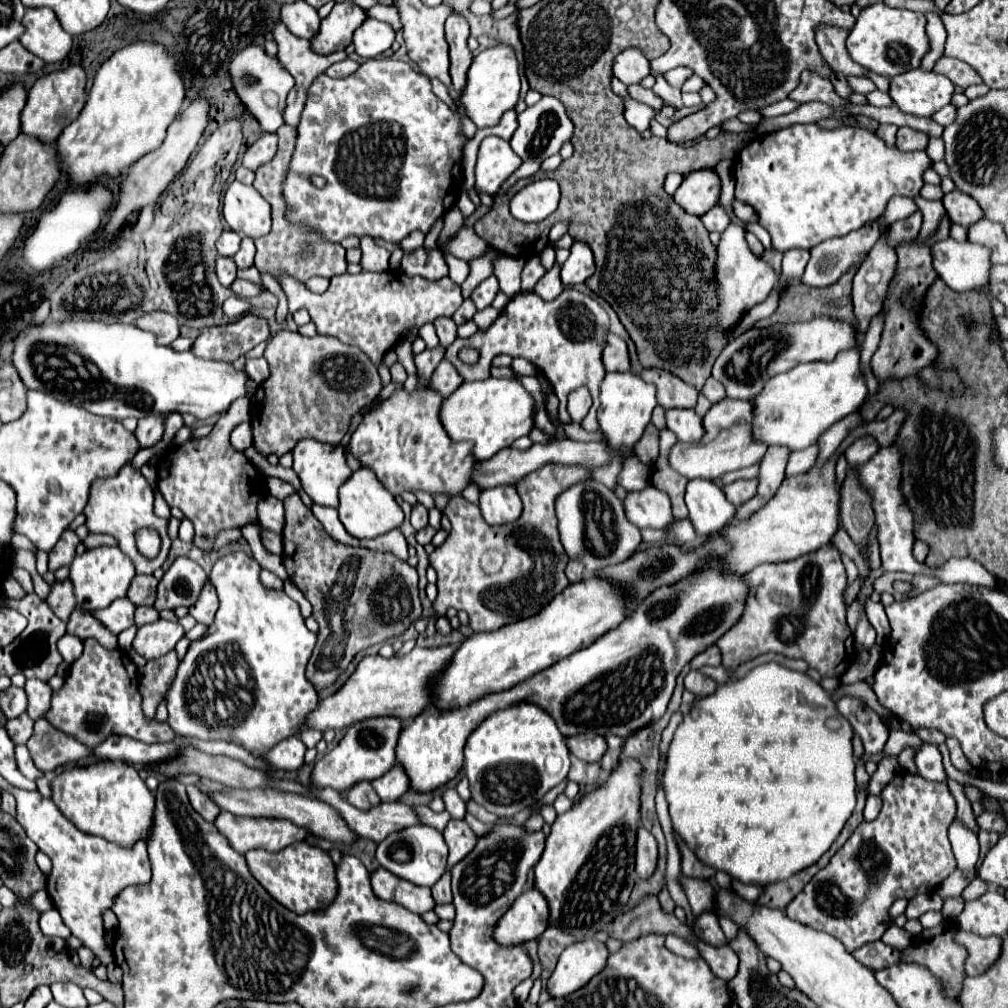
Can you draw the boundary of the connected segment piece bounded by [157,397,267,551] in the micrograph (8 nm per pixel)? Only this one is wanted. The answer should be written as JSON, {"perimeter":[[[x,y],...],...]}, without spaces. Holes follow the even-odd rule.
{"perimeter":[[[235,399],[227,413],[213,425],[211,433],[199,441],[187,441],[167,451],[157,465],[157,485],[169,507],[177,507],[195,525],[193,545],[211,551],[215,535],[223,529],[257,523],[257,503],[265,495],[265,475],[229,443],[229,433],[243,421],[251,421],[251,401]],[[249,487],[255,487],[253,491]]]}

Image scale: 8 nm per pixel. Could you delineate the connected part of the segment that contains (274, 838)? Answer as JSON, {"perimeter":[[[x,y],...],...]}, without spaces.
{"perimeter":[[[221,811],[215,819],[215,827],[223,831],[231,847],[241,855],[251,849],[281,851],[283,847],[305,841],[311,831],[297,827],[285,819],[255,819],[255,817],[237,817],[227,811]]]}

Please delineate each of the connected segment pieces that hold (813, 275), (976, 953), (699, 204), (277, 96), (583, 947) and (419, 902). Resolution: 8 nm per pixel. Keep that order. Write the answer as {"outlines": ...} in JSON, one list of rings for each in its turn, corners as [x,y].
{"outlines":[[[[869,223],[845,237],[827,239],[815,245],[801,281],[809,287],[829,287],[847,271],[847,267],[867,257],[879,235],[879,225]]],[[[957,931],[955,943],[963,945],[967,949],[967,961],[965,961],[965,973],[969,977],[981,975],[987,971],[1001,953],[1001,937],[979,937],[975,933]]],[[[703,169],[703,171],[693,171],[693,173],[685,175],[683,183],[675,191],[673,199],[689,215],[701,217],[711,207],[717,205],[719,191],[721,191],[721,183],[719,183],[715,171]]],[[[247,47],[239,51],[229,67],[229,73],[233,77],[233,89],[237,91],[239,99],[245,103],[247,111],[261,123],[263,131],[277,133],[277,129],[283,125],[283,111],[285,111],[285,99],[287,93],[293,87],[293,77],[287,75],[287,71],[281,67],[279,59],[273,59],[265,53],[263,47]]],[[[585,939],[569,945],[553,969],[547,993],[551,997],[565,997],[583,987],[593,975],[597,975],[607,961],[607,947],[595,939]]],[[[379,867],[371,873],[371,887],[379,899],[399,903],[417,915],[423,915],[435,907],[429,887],[411,885],[409,881],[391,875],[383,867]]]]}

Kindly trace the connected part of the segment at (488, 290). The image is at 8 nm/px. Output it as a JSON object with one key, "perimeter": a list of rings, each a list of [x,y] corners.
{"perimeter":[[[493,275],[479,283],[479,285],[475,287],[473,295],[471,295],[471,299],[473,299],[473,303],[475,303],[477,311],[481,311],[481,309],[489,307],[489,305],[491,305],[491,301],[495,299],[497,291],[499,291],[499,283],[497,283],[497,279],[495,279]]]}

